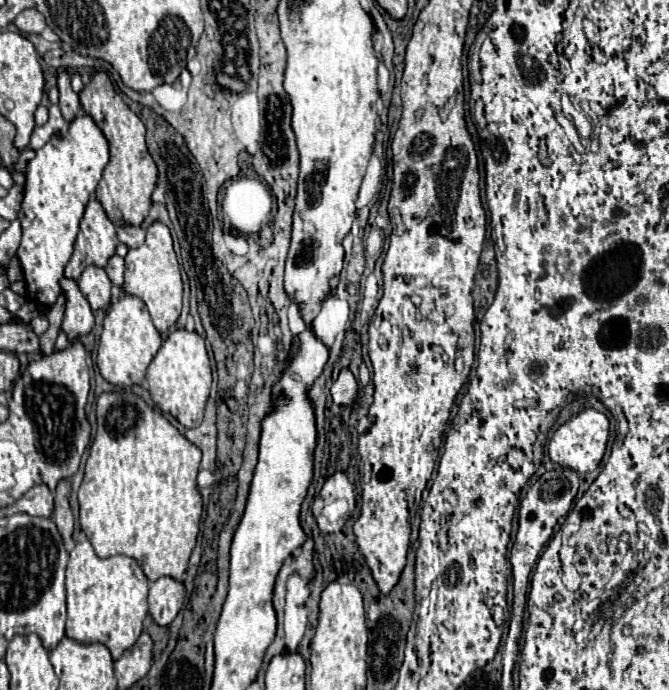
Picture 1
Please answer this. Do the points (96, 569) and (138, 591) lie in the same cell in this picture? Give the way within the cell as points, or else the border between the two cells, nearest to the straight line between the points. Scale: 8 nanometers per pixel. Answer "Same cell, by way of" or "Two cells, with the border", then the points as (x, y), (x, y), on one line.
Same cell, by way of (113, 579), (125, 579), (130, 595)

